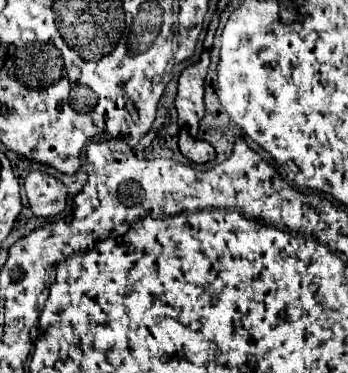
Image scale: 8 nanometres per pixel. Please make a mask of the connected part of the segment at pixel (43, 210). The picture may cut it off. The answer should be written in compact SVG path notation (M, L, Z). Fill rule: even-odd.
M32 171L26 181L26 195L36 217L56 217L66 207L66 187L48 173Z

